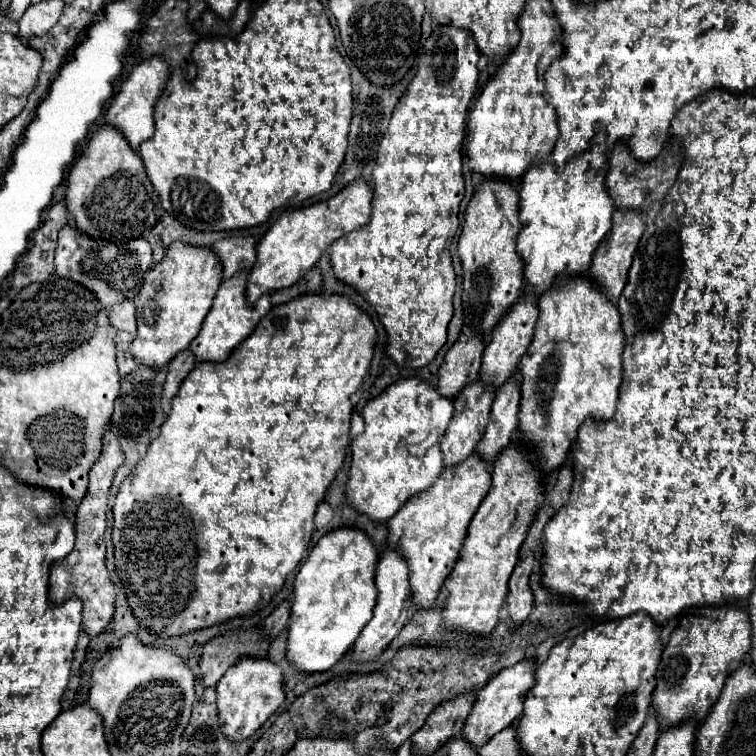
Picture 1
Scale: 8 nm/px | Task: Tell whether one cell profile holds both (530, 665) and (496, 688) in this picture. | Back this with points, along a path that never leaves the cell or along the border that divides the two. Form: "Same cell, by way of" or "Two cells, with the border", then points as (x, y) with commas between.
Same cell, by way of (496, 687)

